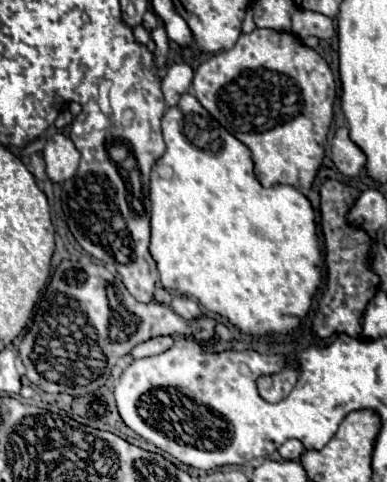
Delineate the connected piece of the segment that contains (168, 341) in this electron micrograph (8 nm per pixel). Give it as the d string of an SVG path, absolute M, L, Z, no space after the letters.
M163 335L163 337L153 337L153 339L147 339L147 341L139 343L139 345L135 345L135 347L131 349L131 355L133 355L133 359L141 359L141 357L145 357L145 355L157 355L157 353L169 349L171 345L173 345L173 339L167 337L167 335Z

